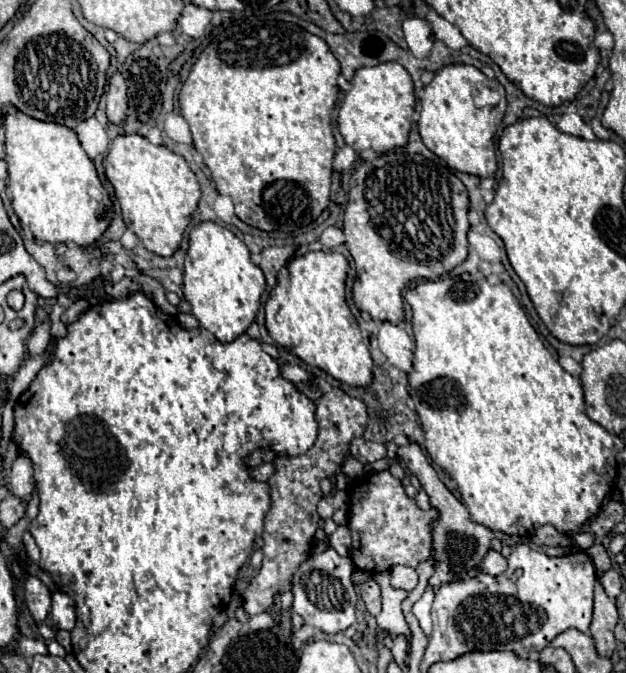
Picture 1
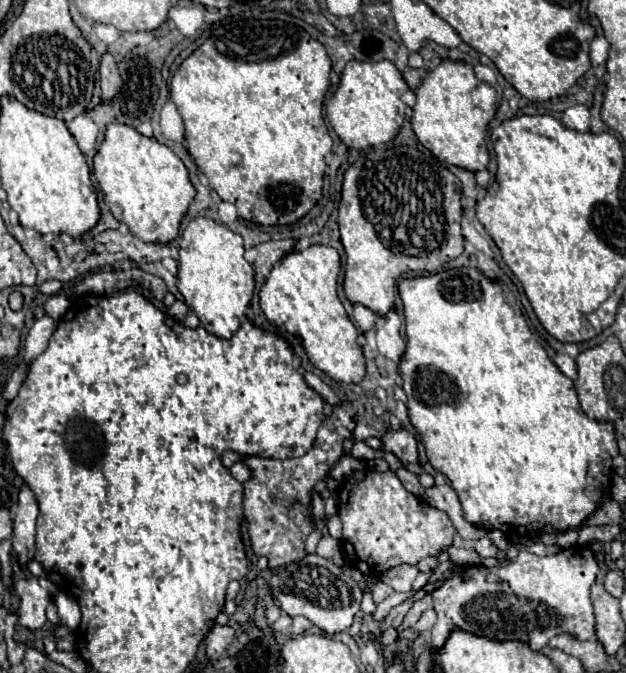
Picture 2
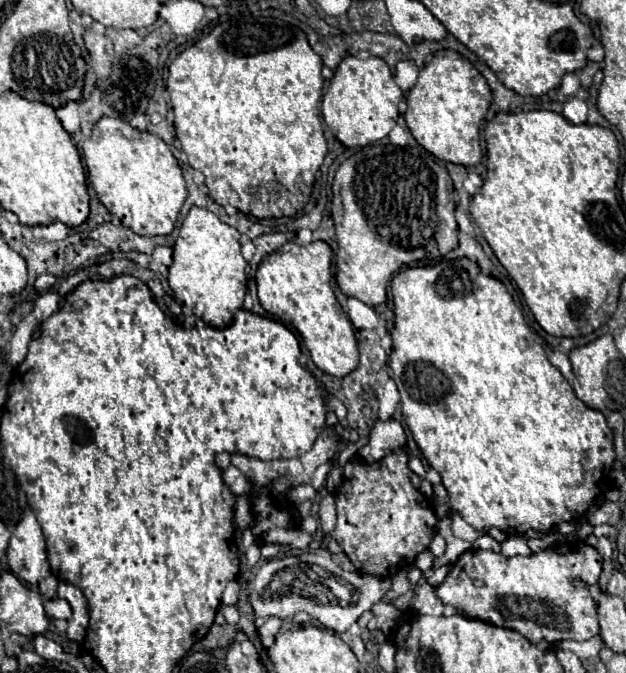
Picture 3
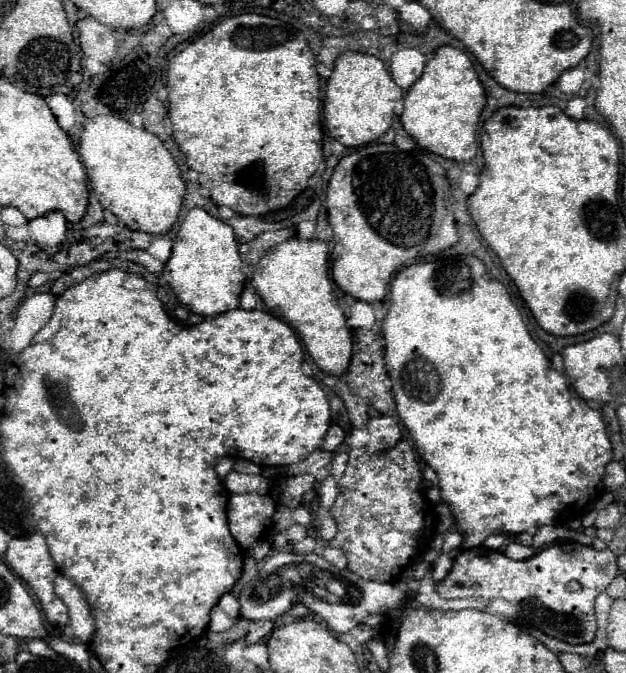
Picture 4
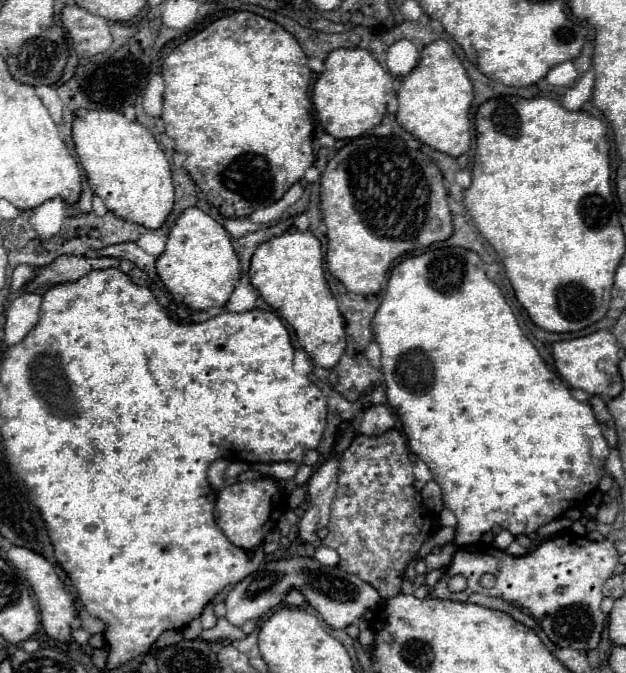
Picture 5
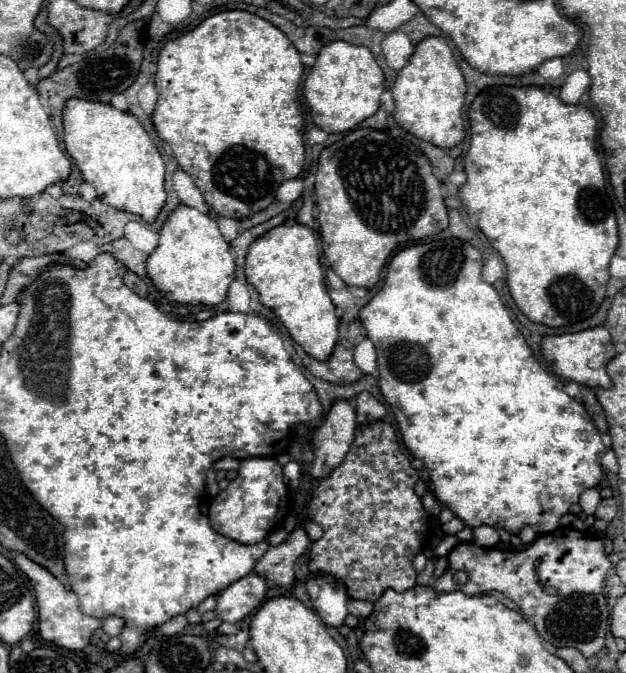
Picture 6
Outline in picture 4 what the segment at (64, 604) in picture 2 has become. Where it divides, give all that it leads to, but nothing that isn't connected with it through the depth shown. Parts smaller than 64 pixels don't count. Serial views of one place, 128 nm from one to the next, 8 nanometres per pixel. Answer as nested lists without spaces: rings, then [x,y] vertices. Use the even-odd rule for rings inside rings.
[[[34,534],[30,538],[12,538],[6,550],[6,558],[10,562],[10,566],[26,580],[26,584],[32,588],[32,592],[38,596],[42,610],[44,610],[44,618],[48,624],[54,624],[58,628],[64,628],[68,624],[68,610],[64,606],[64,602],[56,596],[54,592],[54,578],[56,578],[56,566],[50,554],[50,548],[46,544],[46,538],[42,534]]]

